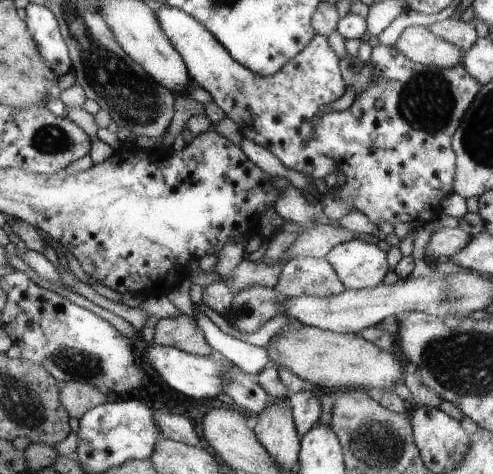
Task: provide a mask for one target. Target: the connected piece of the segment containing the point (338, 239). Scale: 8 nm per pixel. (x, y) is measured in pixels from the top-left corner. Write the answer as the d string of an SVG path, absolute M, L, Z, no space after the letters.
M327 220L323 224L314 225L311 229L304 229L301 234L298 234L296 242L286 254L322 258L335 246L348 242L354 237L355 233L352 231L344 227L333 227Z

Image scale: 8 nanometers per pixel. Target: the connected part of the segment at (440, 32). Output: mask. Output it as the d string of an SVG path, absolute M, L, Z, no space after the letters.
M448 17L442 22L437 22L429 29L435 36L454 44L464 54L468 48L472 48L477 37L476 28L473 23L465 23L461 20L456 20L454 17Z

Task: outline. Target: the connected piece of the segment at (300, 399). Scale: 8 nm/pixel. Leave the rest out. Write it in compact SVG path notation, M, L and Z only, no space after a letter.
M299 390L293 393L288 391L286 400L292 405L294 421L300 436L309 433L320 423L322 403L320 403L320 397L314 392Z

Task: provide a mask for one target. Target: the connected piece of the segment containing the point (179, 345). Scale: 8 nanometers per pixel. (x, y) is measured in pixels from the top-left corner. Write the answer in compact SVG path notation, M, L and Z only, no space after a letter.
M182 314L178 318L163 318L155 325L154 345L172 347L193 355L212 355L212 345L198 326L197 320Z

